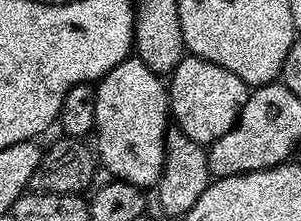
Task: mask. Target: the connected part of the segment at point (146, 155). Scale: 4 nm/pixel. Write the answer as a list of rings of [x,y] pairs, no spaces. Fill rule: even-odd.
[[[130,56],[115,64],[111,72],[104,74],[96,83],[95,89],[95,150],[100,165],[104,169],[106,166],[118,182],[142,188],[156,187],[165,167],[165,134],[171,128],[169,92],[162,75],[151,72],[151,68],[147,68],[147,64],[140,62],[136,56]]]

